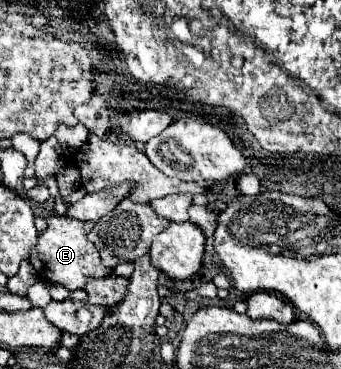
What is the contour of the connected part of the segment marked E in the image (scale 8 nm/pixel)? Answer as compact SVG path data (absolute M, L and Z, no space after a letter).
M50 216L48 228L38 236L38 244L30 254L30 264L42 280L62 284L66 290L80 290L86 286L88 278L106 278L112 274L112 268L106 268L100 260L98 248L88 242L94 222L80 222L68 216Z

